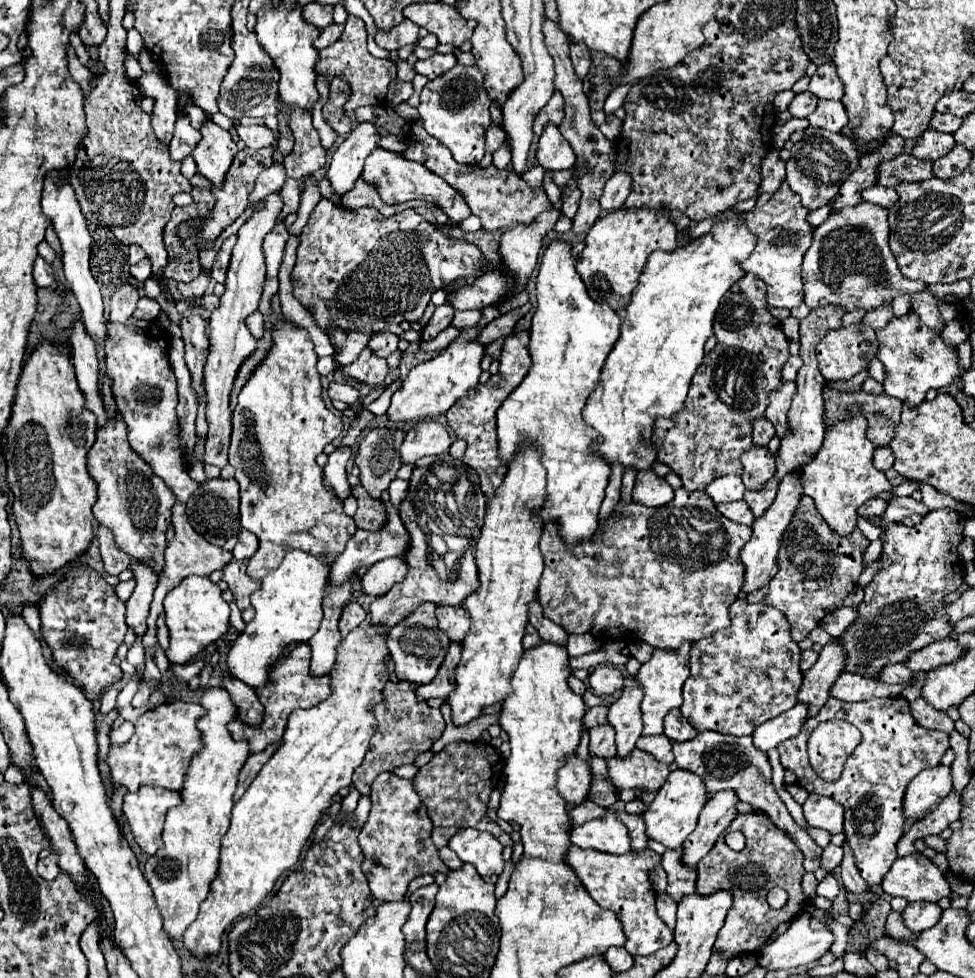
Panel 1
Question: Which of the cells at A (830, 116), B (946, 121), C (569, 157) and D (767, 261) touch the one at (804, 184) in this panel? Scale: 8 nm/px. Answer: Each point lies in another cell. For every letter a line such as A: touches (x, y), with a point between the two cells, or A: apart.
A: touches (825, 129)
B: apart
C: apart
D: touches (797, 195)

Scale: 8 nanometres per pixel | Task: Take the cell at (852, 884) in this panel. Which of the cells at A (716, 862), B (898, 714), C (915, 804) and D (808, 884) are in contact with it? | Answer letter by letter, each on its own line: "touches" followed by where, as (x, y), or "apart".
A: apart
B: touches (855, 863)
C: apart
D: apart

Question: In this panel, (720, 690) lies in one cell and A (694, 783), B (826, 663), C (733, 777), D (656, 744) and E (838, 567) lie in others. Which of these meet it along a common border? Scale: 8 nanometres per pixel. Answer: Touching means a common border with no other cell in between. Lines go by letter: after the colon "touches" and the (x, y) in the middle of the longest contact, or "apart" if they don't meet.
A: apart
B: touches (799, 688)
C: touches (723, 733)
D: apart
E: touches (779, 611)

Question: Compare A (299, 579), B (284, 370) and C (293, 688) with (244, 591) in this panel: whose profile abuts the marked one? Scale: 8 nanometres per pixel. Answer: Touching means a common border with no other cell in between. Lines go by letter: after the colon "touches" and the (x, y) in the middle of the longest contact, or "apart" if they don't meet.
A: touches (253, 592)
B: touches (248, 575)
C: apart

